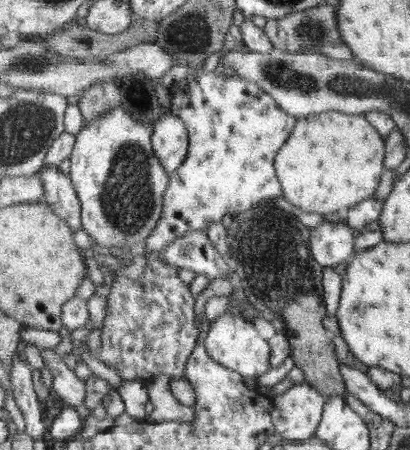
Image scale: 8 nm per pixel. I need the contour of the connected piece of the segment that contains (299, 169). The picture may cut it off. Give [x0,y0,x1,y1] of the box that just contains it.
[275,111,387,214]

